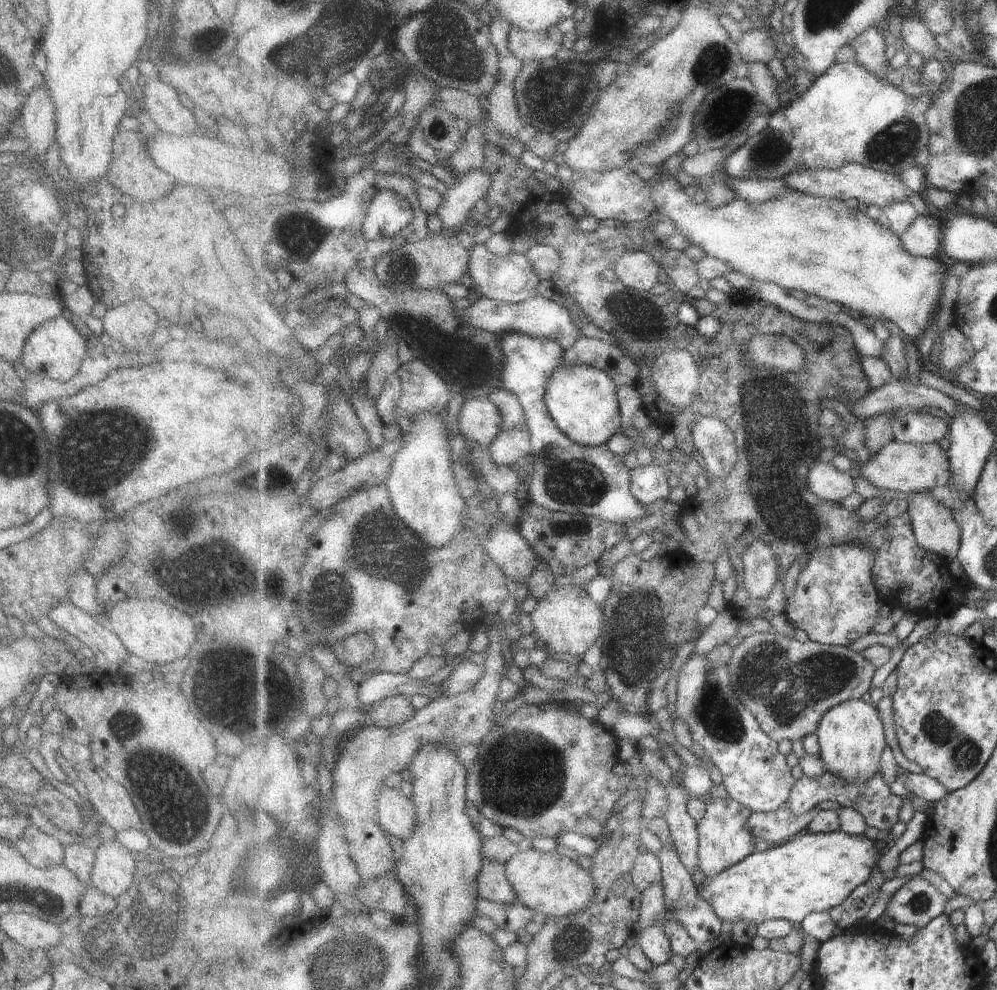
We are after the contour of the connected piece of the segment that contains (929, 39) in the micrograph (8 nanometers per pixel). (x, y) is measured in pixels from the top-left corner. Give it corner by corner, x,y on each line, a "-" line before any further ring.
908,17
902,22
902,37
909,49
920,53
925,61
934,59
938,46
944,43
944,40
927,30
923,22

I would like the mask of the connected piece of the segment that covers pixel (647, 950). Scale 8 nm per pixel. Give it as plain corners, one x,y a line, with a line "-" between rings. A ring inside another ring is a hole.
669,919
661,920
653,926
647,926
647,930
643,930
636,939
639,948
653,964
669,963
669,960
673,958
672,944
667,938
667,930
665,930
668,921

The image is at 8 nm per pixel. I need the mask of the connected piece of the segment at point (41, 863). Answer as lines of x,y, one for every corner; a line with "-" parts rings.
28,825
19,839
15,841
14,848
19,855
35,868
53,868
62,864
63,845
55,837
44,833
34,825

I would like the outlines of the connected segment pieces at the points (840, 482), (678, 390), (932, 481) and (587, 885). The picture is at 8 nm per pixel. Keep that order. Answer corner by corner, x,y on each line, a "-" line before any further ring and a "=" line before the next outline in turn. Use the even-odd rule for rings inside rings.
813,462
808,468
806,476
808,489
822,500
828,502
841,503
845,498
855,493
855,478
847,472
837,470
830,462
=
667,352
655,362
651,376
663,401
677,408
693,406
701,372
691,352
=
893,440
883,450
870,456
870,459
860,467
860,476
877,489
913,494
932,491
941,485
948,485
953,474
951,474
948,450
943,450
937,442
903,444
903,442
=
533,837
531,845
532,847
527,849
515,850
515,856
506,864
509,883
515,888
519,901
536,913
545,914
547,917
563,917
587,910
597,895
597,886
588,869
583,870
577,861
555,851
557,845
552,837

